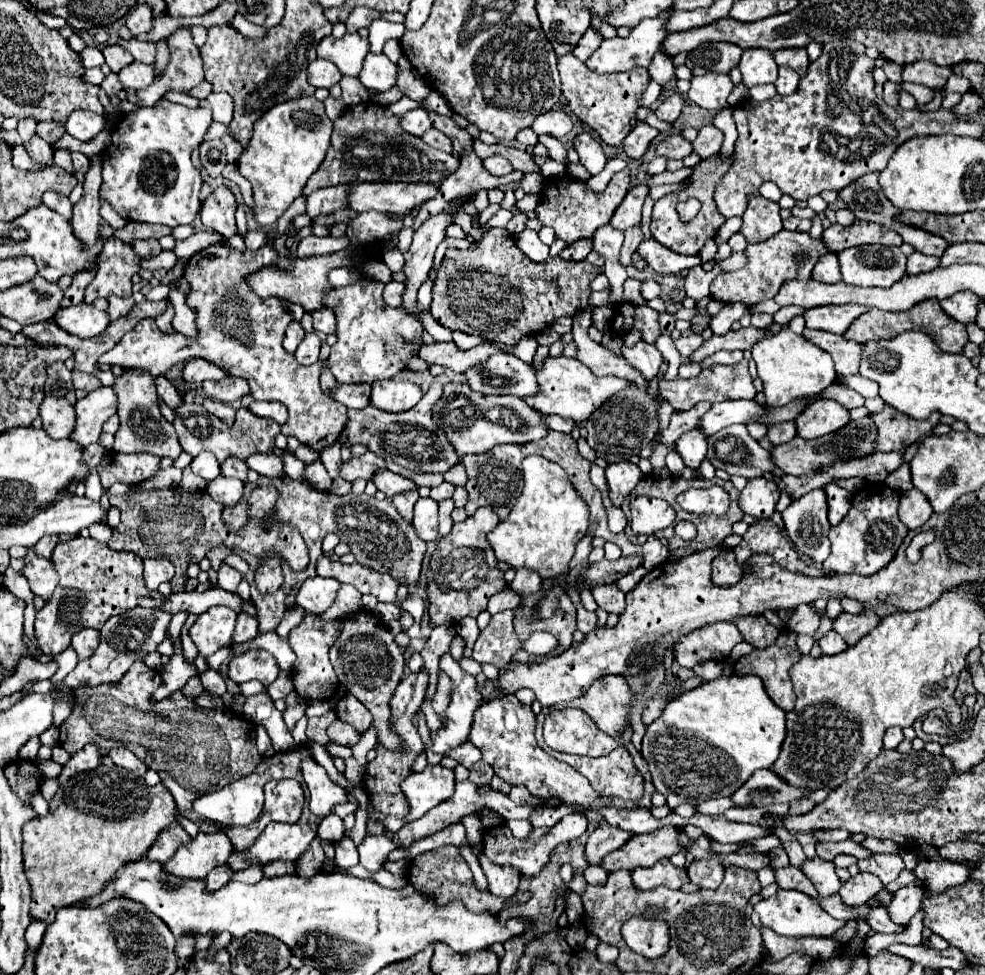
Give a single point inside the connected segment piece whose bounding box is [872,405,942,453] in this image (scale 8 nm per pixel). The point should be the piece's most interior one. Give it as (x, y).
(896, 431)

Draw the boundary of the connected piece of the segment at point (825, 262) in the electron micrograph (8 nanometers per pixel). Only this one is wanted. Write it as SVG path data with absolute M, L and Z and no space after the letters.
M824 255L820 259L820 263L814 267L812 279L820 281L820 283L838 283L838 281L842 281L838 257L836 255Z

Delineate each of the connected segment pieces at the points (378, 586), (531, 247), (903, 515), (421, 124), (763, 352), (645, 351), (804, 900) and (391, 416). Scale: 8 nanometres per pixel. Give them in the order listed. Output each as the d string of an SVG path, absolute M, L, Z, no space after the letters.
M322 557L316 569L320 577L334 577L340 583L354 585L360 593L372 593L382 603L392 603L398 591L398 583L394 583L390 575L378 573L360 563L342 565L338 561L330 561L328 557Z
M522 231L518 237L516 237L516 245L522 249L522 253L526 253L532 261L544 261L548 259L548 245L544 245L538 237L536 231Z
M910 489L906 493L902 493L902 501L900 501L900 519L908 529L916 529L920 525L924 525L928 521L928 517L934 513L930 501L926 499L926 495L922 495L922 491L918 489Z
M414 109L414 111L408 111L406 115L402 115L402 129L408 131L410 135L422 137L428 129L432 129L432 121L428 117L428 111Z
M782 329L776 335L758 341L752 347L752 359L756 361L758 377L764 383L764 395L768 407L782 407L798 397L816 395L818 391L826 389L830 383L836 381L832 357L814 343L810 343L806 337L796 335L790 329Z
M638 341L632 349L622 347L622 353L624 353L626 361L636 371L640 371L646 381L652 381L658 375L658 369L660 369L660 365L664 361L660 351L654 345L648 345L648 343L642 343L642 341Z
M778 889L774 897L768 897L756 903L754 911L760 915L760 921L764 927L770 927L774 933L786 935L786 937L830 937L844 925L844 921L830 917L816 899L800 891Z
M434 383L430 391L422 397L422 401L406 413L386 413L372 405L366 409L350 409L346 423L350 443L352 445L362 443L378 457L390 459L392 463L398 463L400 467L410 471L418 469L422 473L446 473L460 459L452 451L446 435L442 435L442 429L436 427L432 421L432 405L438 401L440 395L442 395L442 383Z

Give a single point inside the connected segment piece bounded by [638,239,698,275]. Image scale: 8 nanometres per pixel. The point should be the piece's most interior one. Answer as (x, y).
(660, 258)

